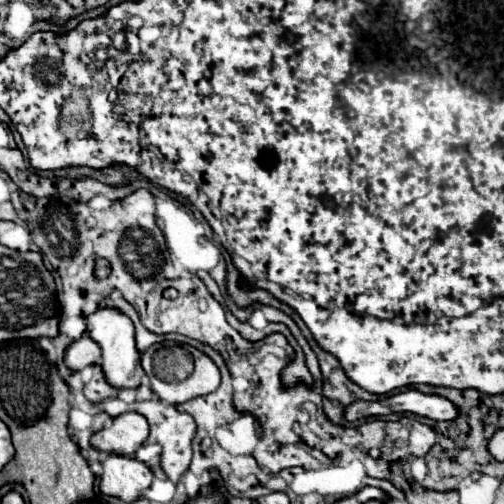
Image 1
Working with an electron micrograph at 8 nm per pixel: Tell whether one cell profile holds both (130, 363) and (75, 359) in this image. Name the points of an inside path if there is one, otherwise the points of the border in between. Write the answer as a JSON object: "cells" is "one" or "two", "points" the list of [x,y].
{"cells":"two","points":[[86,333],[88,333],[88,336],[90,336],[92,340],[95,340],[95,343],[98,343],[99,347],[102,349],[102,357],[100,363]]}

